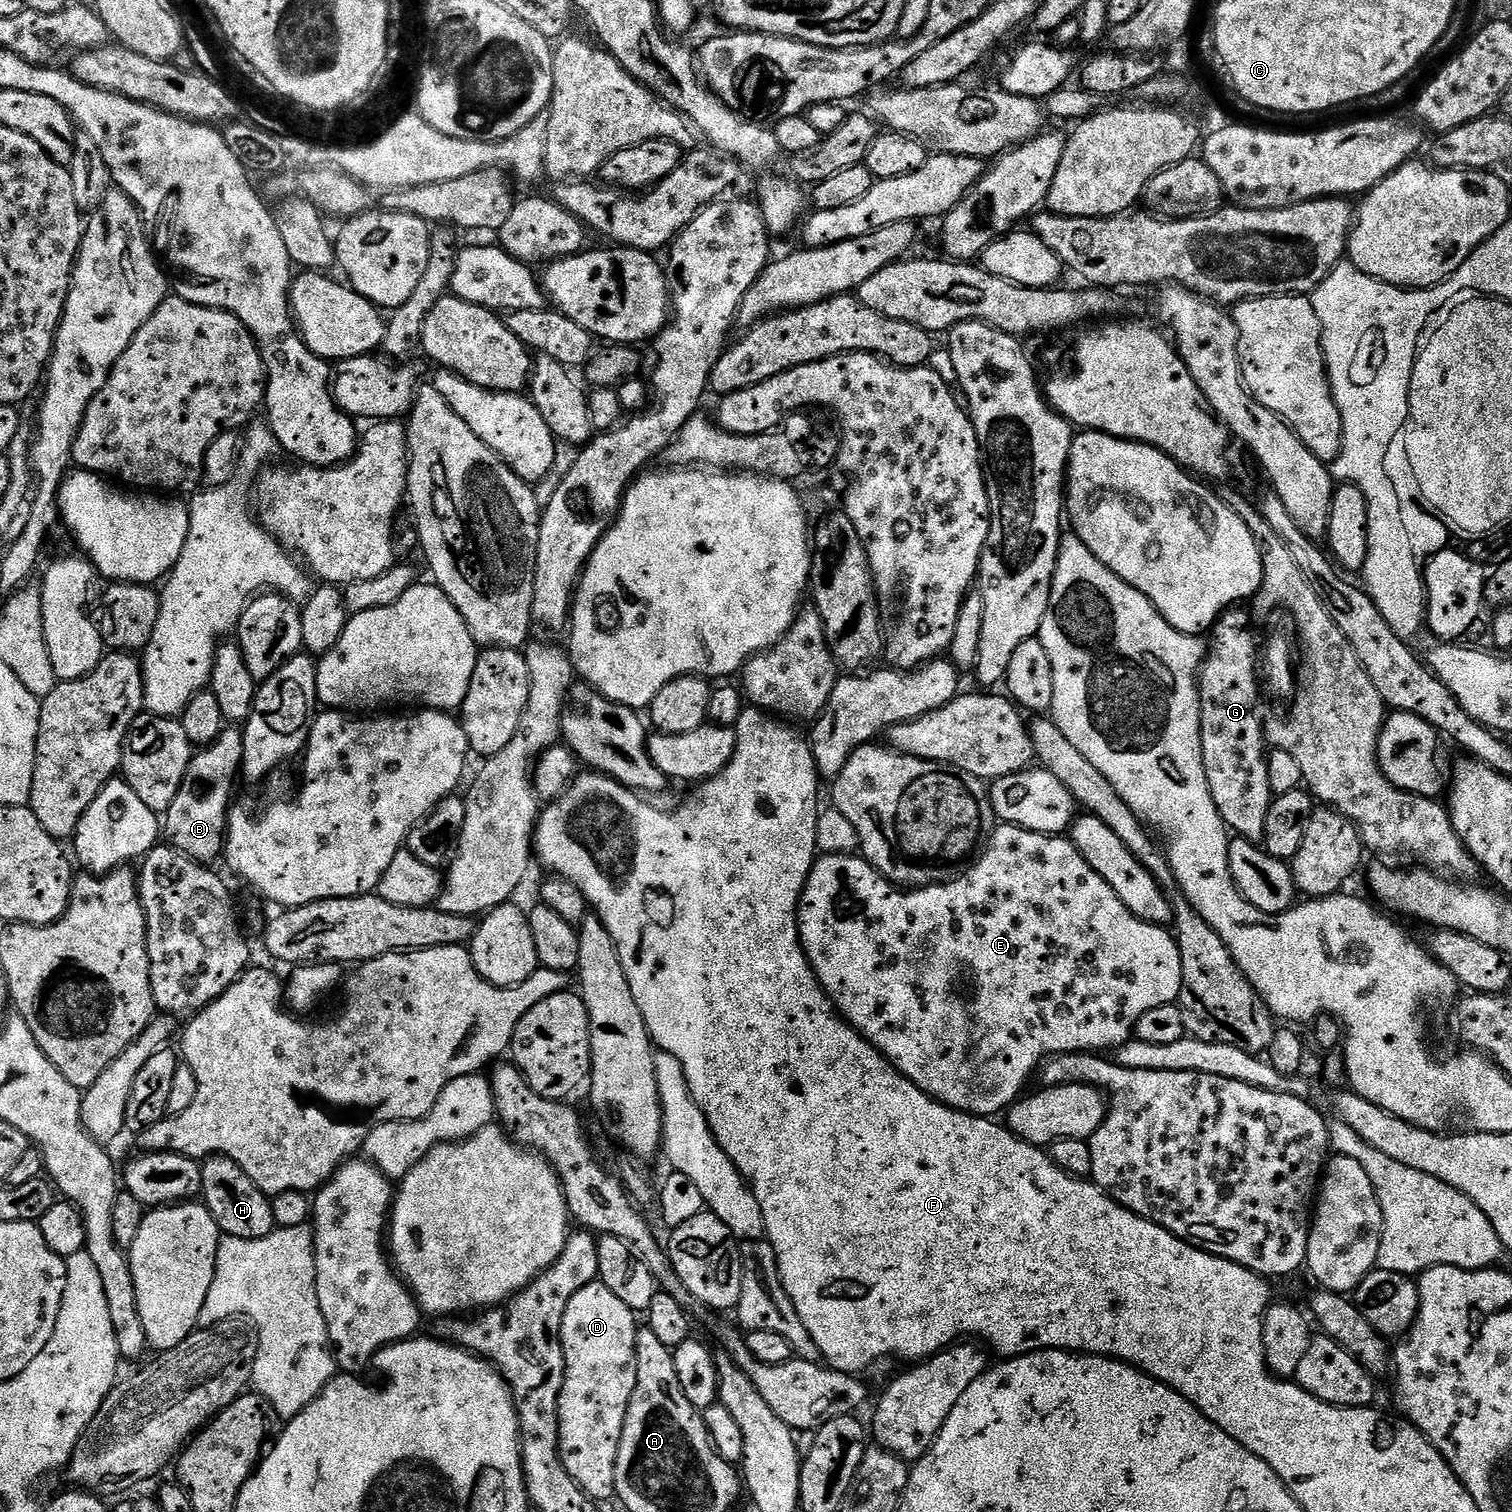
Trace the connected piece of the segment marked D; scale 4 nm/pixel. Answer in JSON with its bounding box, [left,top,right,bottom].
[558,1282,638,1500]

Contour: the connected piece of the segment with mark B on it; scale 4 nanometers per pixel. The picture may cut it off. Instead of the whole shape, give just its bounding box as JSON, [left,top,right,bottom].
[162,726,244,865]

